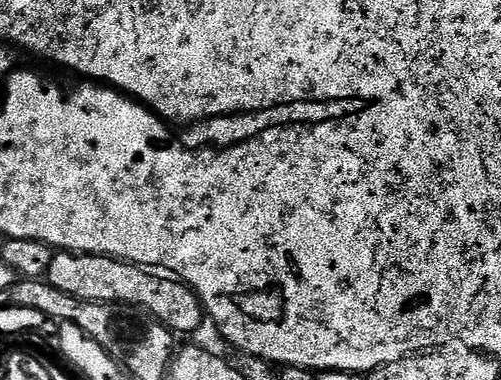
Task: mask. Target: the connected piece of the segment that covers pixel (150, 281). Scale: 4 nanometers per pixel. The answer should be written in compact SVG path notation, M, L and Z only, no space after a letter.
M69 251L55 252L45 280L64 295L70 295L80 301L93 301L105 303L117 303L123 301L126 305L143 305L151 314L153 320L159 321L166 326L171 333L194 333L204 322L204 310L200 299L195 295L194 290L185 281L174 275L167 275L162 271L155 271L153 268L144 265L132 265L129 261L120 261L116 257L99 257L97 253L72 253Z

